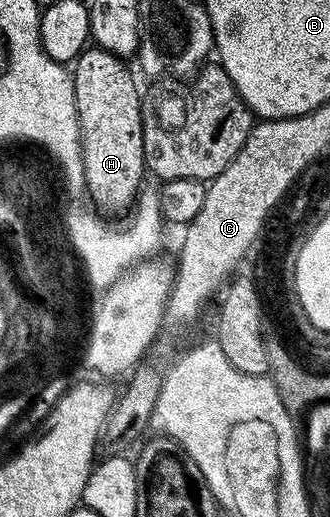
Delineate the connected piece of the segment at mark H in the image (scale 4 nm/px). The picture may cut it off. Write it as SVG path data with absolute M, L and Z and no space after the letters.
M88 47L73 62L75 102L79 116L79 138L83 144L83 180L86 192L91 192L94 208L107 213L123 213L134 206L140 192L145 166L143 163L144 102L139 102L139 89L126 69L124 58L98 47Z

